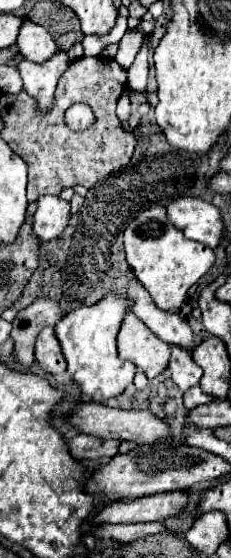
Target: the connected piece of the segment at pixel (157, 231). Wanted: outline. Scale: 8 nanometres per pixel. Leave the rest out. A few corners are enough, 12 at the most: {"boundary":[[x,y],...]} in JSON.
{"boundary":[[162,205],[126,227],[136,279],[162,311],[214,265],[172,227]]}

